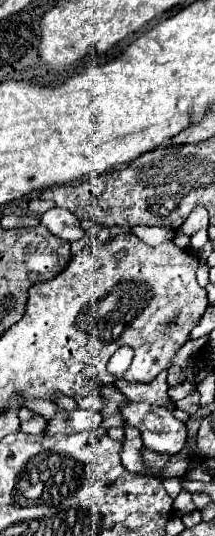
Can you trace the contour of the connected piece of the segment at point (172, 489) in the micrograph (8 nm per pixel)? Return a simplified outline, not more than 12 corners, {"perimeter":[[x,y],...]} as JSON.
{"perimeter":[[153,475],[175,499],[181,491],[181,477]]}

